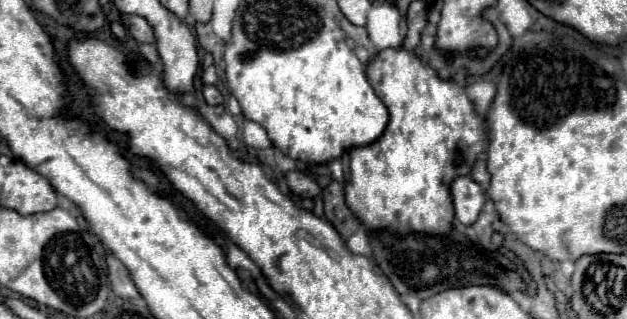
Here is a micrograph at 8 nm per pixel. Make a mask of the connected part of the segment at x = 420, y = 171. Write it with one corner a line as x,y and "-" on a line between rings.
403,47
381,49
365,67
365,73
377,95
383,99
387,111
393,113
393,119
389,119
383,135
377,141
365,147
351,147
341,155
347,175
345,197
349,209
359,221
365,223
369,231
389,229
401,235
409,231
425,231
431,235
449,233
455,215
449,185
455,177
469,175
477,155
485,149
485,117
475,111
475,105
467,97
465,87
453,79
437,77
429,65

